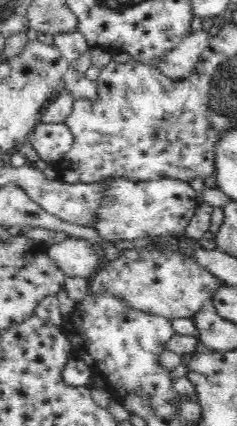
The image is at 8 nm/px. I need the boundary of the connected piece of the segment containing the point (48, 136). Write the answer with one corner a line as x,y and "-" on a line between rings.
39,123
28,134
27,140
48,164
63,164
64,154
71,148
73,137
65,123

